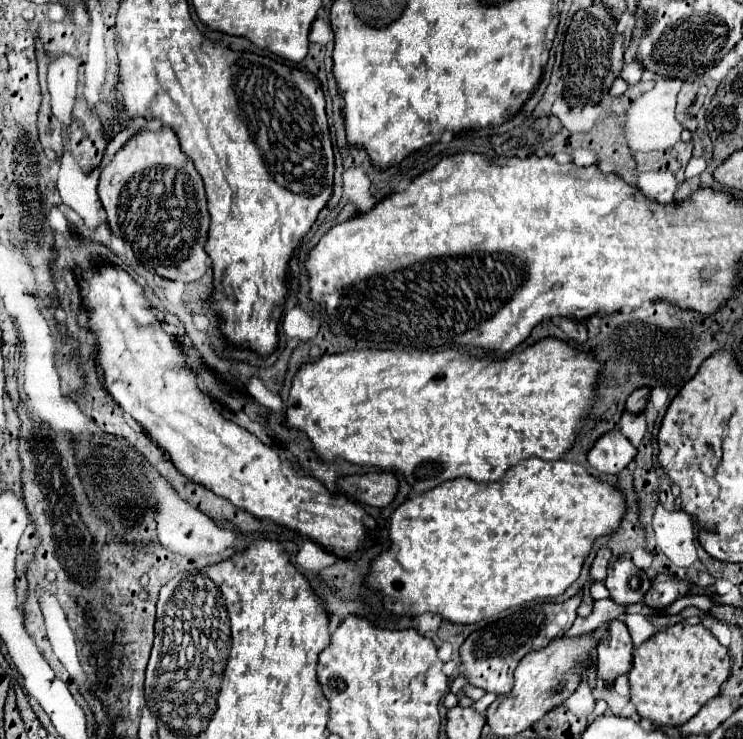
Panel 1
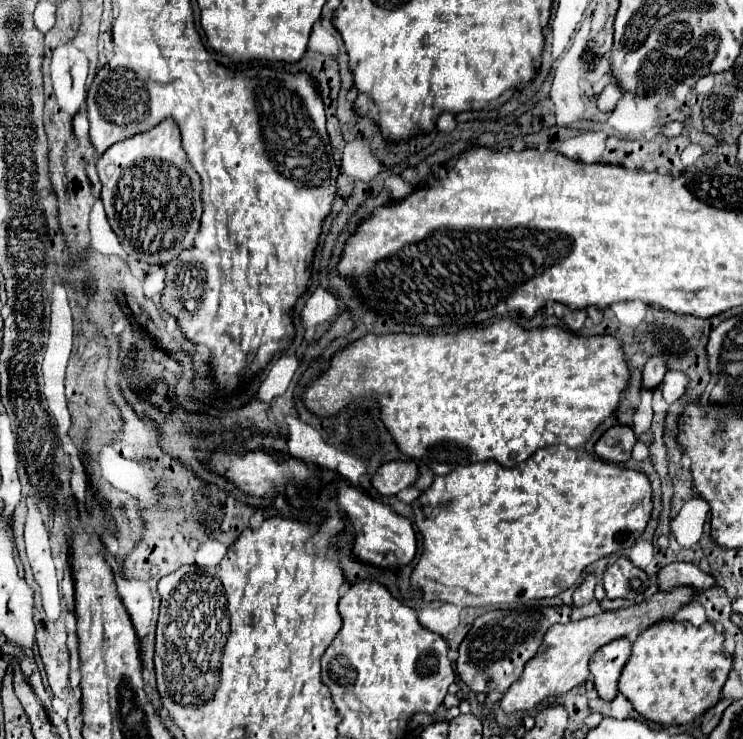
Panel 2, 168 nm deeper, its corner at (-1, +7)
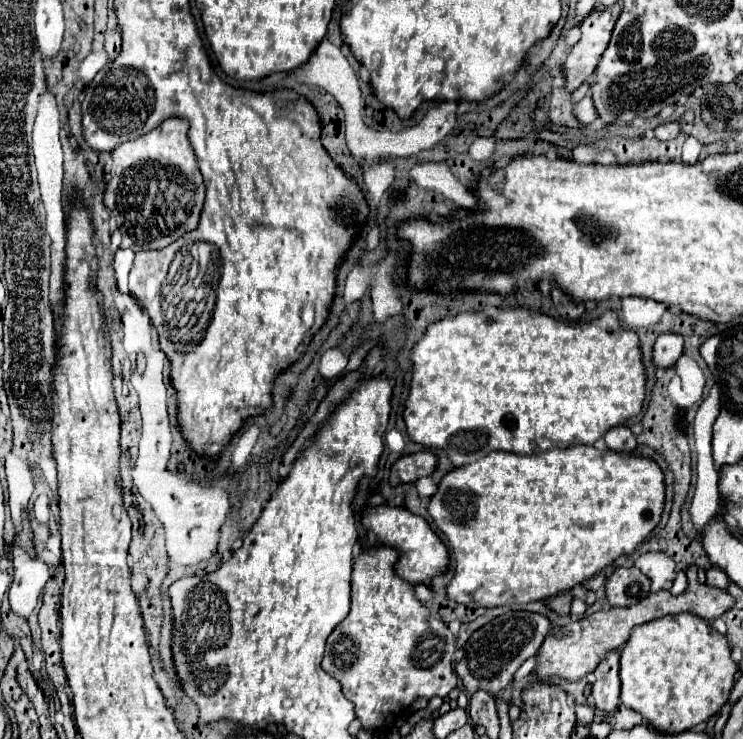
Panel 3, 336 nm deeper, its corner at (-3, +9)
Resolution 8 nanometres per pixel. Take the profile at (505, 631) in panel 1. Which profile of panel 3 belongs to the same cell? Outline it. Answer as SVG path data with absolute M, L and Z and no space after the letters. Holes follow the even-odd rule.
M508 612L476 630L464 646L464 658L456 664L456 674L462 680L464 690L468 694L484 690L492 696L502 692L512 682L514 672L522 666L522 662L538 652L548 630L548 618L532 612Z

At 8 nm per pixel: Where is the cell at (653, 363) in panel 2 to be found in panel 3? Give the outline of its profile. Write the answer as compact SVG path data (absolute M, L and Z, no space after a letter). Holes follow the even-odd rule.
M666 332L658 336L656 346L654 346L654 364L660 368L670 368L676 364L676 360L684 352L684 340L682 336L674 332Z

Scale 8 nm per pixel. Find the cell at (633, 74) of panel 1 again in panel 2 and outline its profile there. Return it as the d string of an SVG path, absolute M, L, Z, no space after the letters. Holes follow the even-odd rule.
M608 84L598 96L598 108L600 110L612 110L622 96L624 96L624 88L620 84Z

